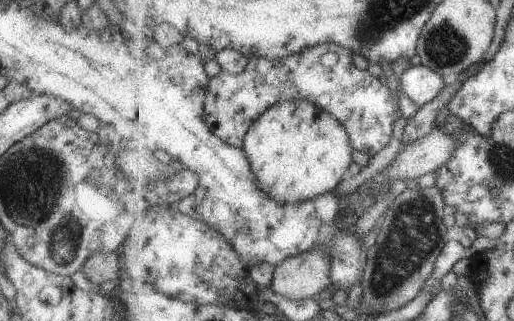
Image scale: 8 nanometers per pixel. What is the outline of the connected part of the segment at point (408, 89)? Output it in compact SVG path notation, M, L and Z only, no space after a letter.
M421 63L418 66L411 66L404 71L400 82L402 84L400 89L414 103L422 107L437 99L449 80L443 77L439 71L435 71Z

